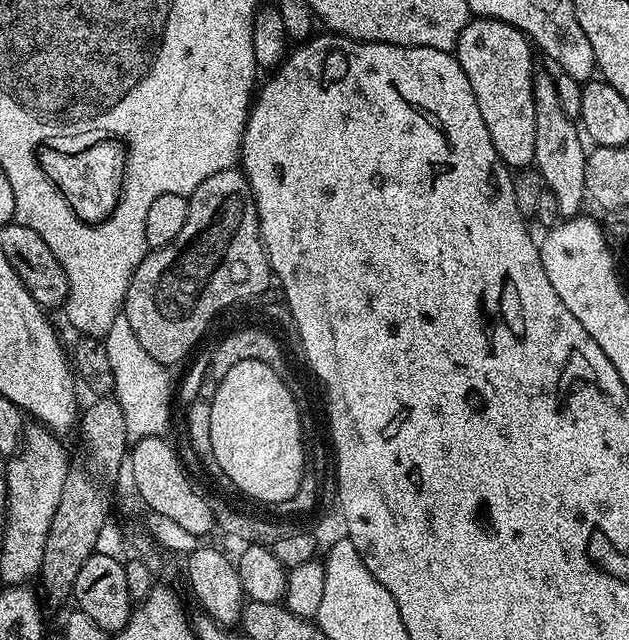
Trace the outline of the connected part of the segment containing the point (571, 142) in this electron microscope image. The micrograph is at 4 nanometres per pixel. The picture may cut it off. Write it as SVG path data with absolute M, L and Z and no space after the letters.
M536 74L531 80L533 85L533 105L535 106L535 124L533 125L533 153L535 154L535 162L533 164L536 171L541 173L541 177L545 181L547 190L553 193L553 197L557 197L557 209L563 219L574 219L576 215L584 210L583 202L588 202L587 186L585 185L585 165L587 164L588 148L583 147L585 144L584 136L581 134L581 127L576 120L571 119L565 113L565 109L561 109L561 101L557 97L557 85L554 78L549 74Z

